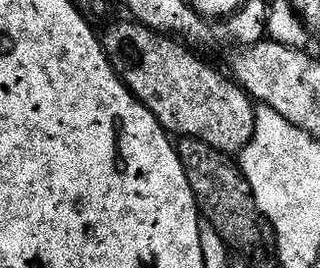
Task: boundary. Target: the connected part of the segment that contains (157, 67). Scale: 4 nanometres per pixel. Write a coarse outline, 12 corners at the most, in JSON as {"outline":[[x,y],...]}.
{"outline":[[135,21],[99,36],[121,83],[173,136],[225,153],[249,96]]}

